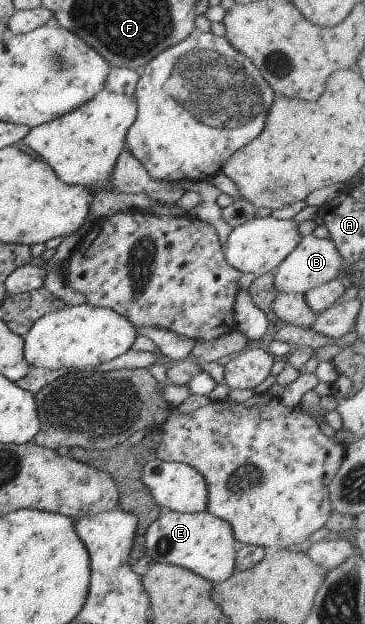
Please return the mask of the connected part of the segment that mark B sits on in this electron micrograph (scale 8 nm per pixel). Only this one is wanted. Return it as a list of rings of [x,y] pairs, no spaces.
[[[313,234],[304,236],[299,244],[276,266],[274,273],[274,287],[279,293],[287,295],[303,295],[309,289],[320,287],[336,278],[340,271],[347,271],[348,267],[342,262],[331,239],[320,239]]]

